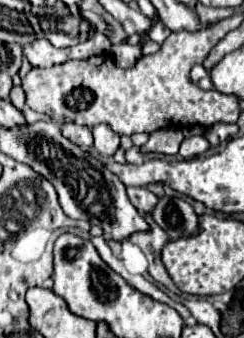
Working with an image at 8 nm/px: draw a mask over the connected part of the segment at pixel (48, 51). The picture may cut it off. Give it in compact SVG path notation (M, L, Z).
M37 39L31 45L25 45L23 53L33 67L43 67L43 69L53 67L53 65L61 65L63 61L69 59L69 47L57 49L47 39Z

